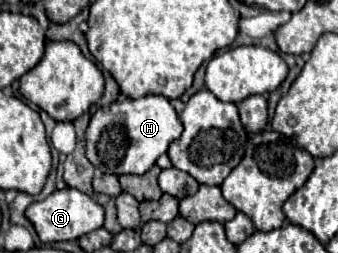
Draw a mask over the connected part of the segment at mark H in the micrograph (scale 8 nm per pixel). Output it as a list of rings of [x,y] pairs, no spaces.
[[[144,96],[138,100],[118,100],[110,106],[104,106],[94,112],[86,130],[86,158],[98,168],[102,174],[146,174],[158,160],[158,156],[166,154],[170,142],[178,140],[182,134],[182,122],[178,120],[172,104],[164,96]]]

